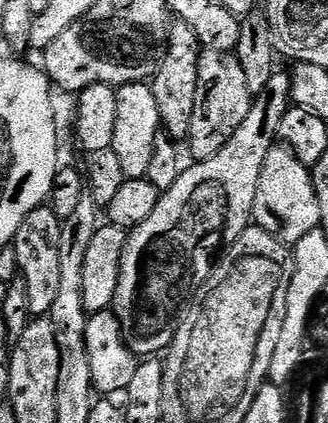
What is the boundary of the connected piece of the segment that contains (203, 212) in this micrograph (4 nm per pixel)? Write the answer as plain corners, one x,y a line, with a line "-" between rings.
277,72
270,76
266,88
255,95
250,116
230,136
226,148
210,160
193,161
192,167
181,169
174,188
163,191
158,208
150,212
150,220
142,220
129,233
126,248
122,252
122,268
118,276
118,292
111,304
118,324
122,328
124,342
137,356
156,356
172,345
180,319
196,290
210,276
218,252
235,242
253,221
254,196
258,192
258,176
266,156
277,145
282,116
292,106
292,76
288,72

